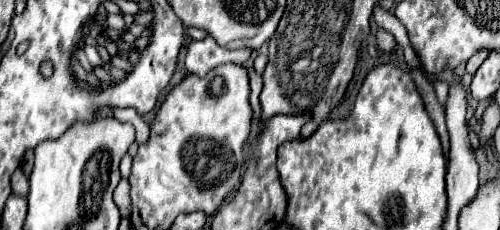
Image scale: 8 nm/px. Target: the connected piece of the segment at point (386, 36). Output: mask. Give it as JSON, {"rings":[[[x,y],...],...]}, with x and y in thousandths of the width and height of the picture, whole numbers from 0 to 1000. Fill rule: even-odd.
{"rings":[[[766,122],[754,130],[754,200],[770,226],[790,226],[794,217],[794,200],[786,200],[786,183],[782,183],[782,139],[774,139]]]}

